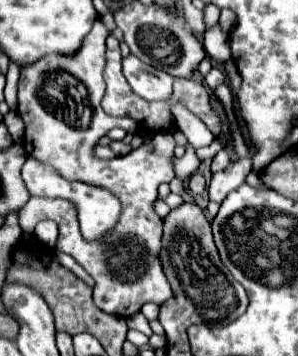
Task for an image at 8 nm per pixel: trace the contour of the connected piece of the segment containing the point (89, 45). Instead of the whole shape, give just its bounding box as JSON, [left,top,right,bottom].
[18,20,176,318]

